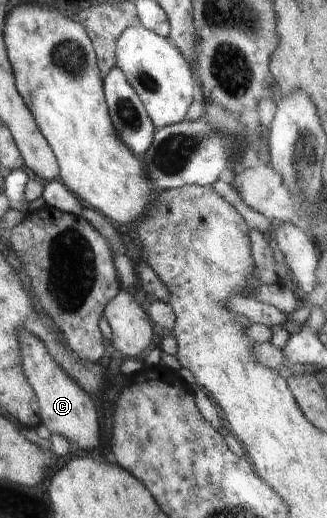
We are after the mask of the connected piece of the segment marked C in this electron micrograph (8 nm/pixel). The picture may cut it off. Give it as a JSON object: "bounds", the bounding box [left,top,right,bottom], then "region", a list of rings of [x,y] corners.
{"bounds":[21,333,101,451],"region":[[[21,333],[21,357],[23,357],[23,371],[39,399],[41,419],[51,433],[57,433],[77,445],[83,451],[97,451],[101,447],[101,427],[97,419],[96,405],[73,380],[61,369],[53,356],[45,349],[43,341],[33,337],[31,333]]]}

